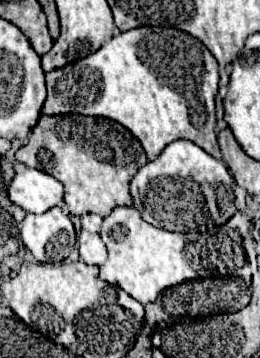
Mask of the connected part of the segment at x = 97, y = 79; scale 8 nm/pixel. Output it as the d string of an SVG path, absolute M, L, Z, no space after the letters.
M143 26L121 32L105 42L95 54L57 68L47 74L47 100L43 104L43 114L83 114L83 116L103 116L129 128L133 136L145 148L149 160L155 160L161 150L179 140L191 140L201 146L207 154L221 160L221 150L215 136L215 96L219 84L219 66L211 56L207 46L187 32L163 26Z

